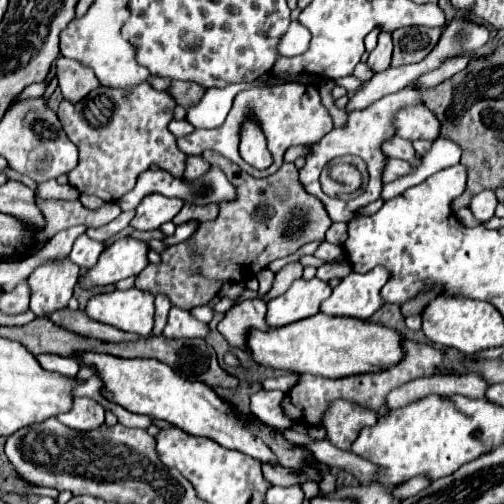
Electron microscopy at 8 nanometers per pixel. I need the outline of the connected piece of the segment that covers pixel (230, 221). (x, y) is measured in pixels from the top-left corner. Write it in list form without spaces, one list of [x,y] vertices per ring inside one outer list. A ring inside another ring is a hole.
[[[208,150],[202,154],[204,160],[216,164],[224,170],[228,180],[236,186],[238,198],[232,204],[220,206],[220,216],[214,222],[204,222],[196,232],[172,248],[162,250],[160,264],[148,264],[138,276],[134,286],[150,294],[164,292],[170,302],[182,310],[192,310],[194,306],[208,304],[218,296],[222,284],[226,282],[246,282],[264,270],[272,260],[296,252],[300,246],[312,240],[324,240],[326,230],[332,220],[316,196],[308,194],[298,180],[298,168],[294,164],[282,164],[282,168],[262,180],[256,180],[242,172],[232,160]],[[300,218],[302,230],[292,234],[292,220]],[[196,272],[206,272],[208,282],[220,284],[196,284]]]

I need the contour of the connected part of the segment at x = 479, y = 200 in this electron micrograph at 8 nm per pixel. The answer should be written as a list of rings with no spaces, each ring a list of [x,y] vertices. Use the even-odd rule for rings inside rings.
[[[484,190],[484,192],[480,192],[480,194],[476,194],[472,198],[472,202],[470,202],[468,208],[472,210],[476,222],[484,224],[484,222],[488,222],[494,216],[496,206],[498,206],[498,200],[496,200],[494,192],[492,190]]]

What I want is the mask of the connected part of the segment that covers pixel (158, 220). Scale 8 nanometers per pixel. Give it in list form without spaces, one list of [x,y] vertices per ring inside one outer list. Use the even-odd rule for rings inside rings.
[[[148,194],[142,198],[140,206],[136,208],[136,216],[132,218],[130,226],[142,232],[156,230],[164,222],[170,222],[180,212],[180,208],[182,208],[180,200],[172,200],[160,194]]]

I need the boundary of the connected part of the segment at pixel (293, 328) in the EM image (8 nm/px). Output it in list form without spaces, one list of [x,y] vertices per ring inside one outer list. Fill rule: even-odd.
[[[316,314],[308,320],[292,322],[268,332],[250,332],[248,348],[258,364],[290,370],[298,374],[318,374],[324,378],[344,378],[350,374],[380,372],[396,366],[404,356],[404,336],[384,324],[358,318],[338,318]]]

